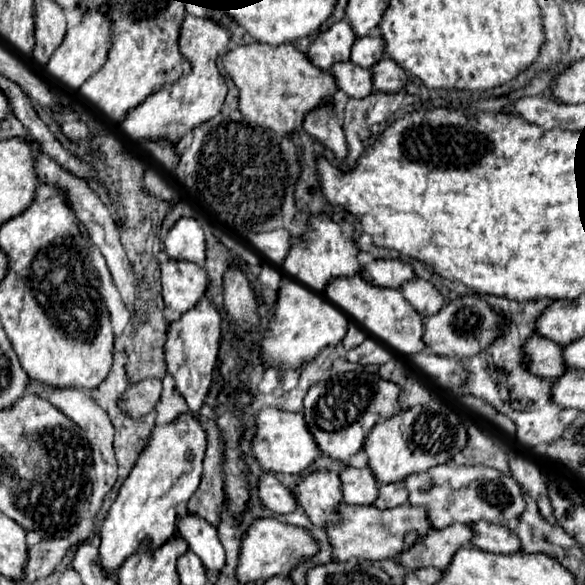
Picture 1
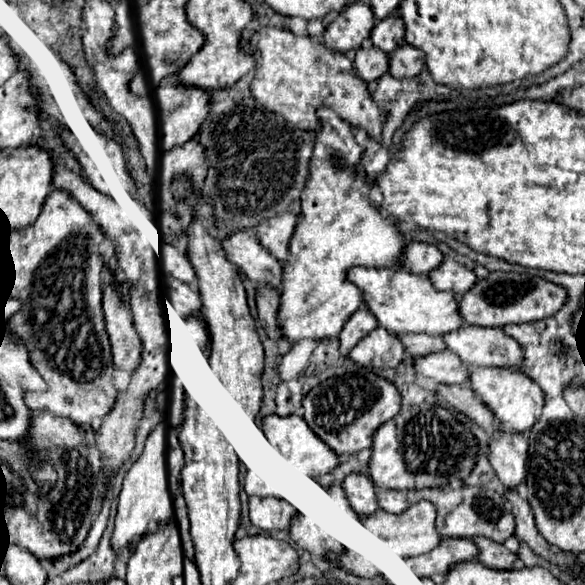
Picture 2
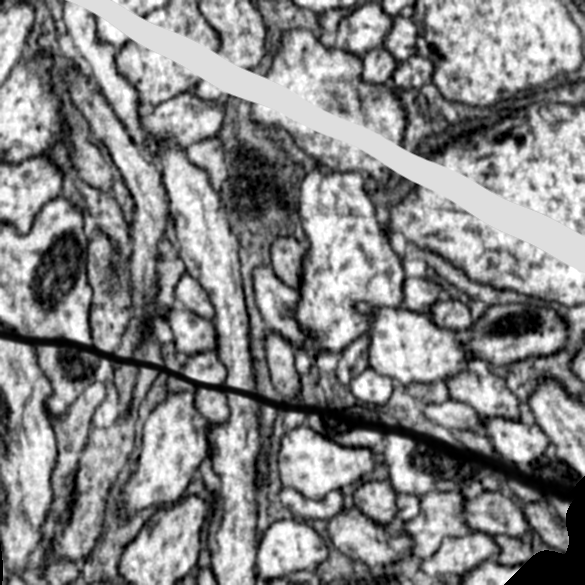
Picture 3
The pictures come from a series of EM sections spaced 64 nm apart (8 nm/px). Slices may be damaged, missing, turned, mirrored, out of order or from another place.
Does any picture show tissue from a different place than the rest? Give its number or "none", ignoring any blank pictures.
none

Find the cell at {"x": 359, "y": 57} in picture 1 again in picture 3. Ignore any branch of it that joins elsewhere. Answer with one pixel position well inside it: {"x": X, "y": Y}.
{"x": 403, "y": 43}

